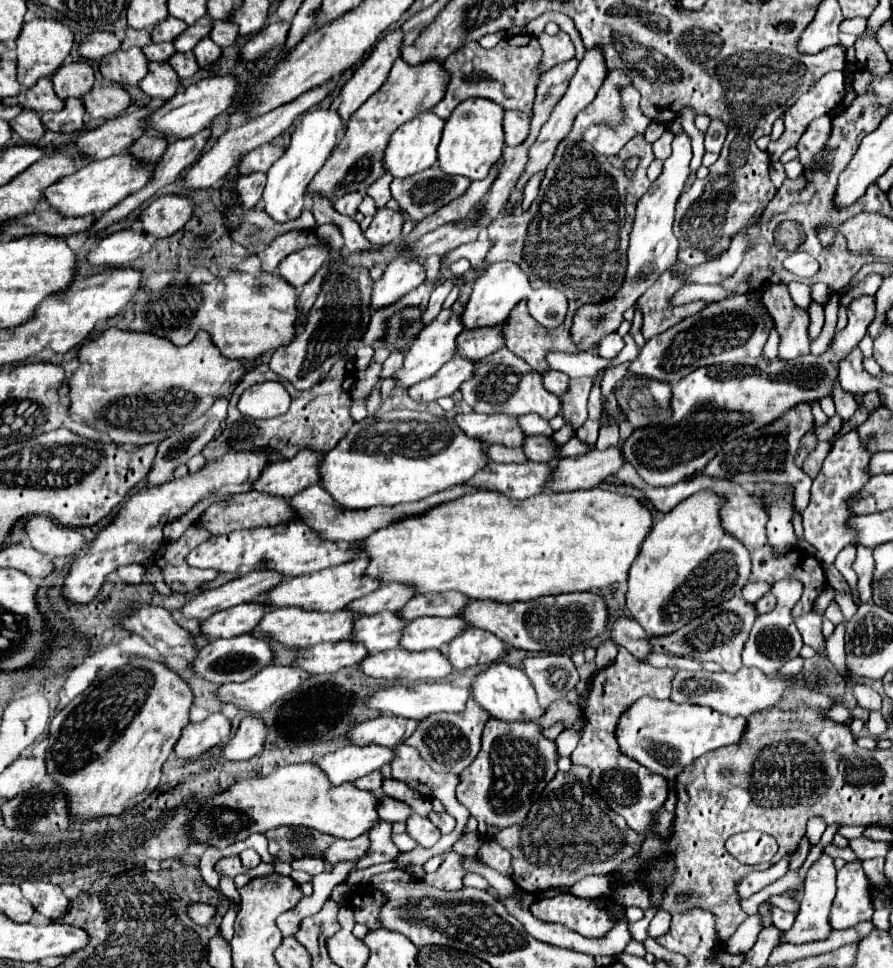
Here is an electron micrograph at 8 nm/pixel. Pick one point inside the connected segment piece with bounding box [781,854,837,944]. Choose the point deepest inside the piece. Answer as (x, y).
(812, 923)

